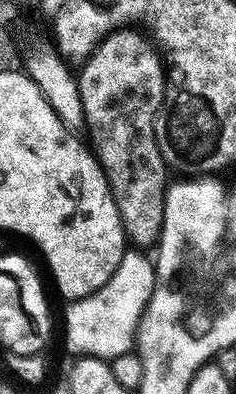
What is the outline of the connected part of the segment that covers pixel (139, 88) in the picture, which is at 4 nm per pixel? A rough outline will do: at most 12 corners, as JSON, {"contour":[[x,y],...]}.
{"contour":[[118,27],[76,82],[126,238],[160,238],[167,69]]}

